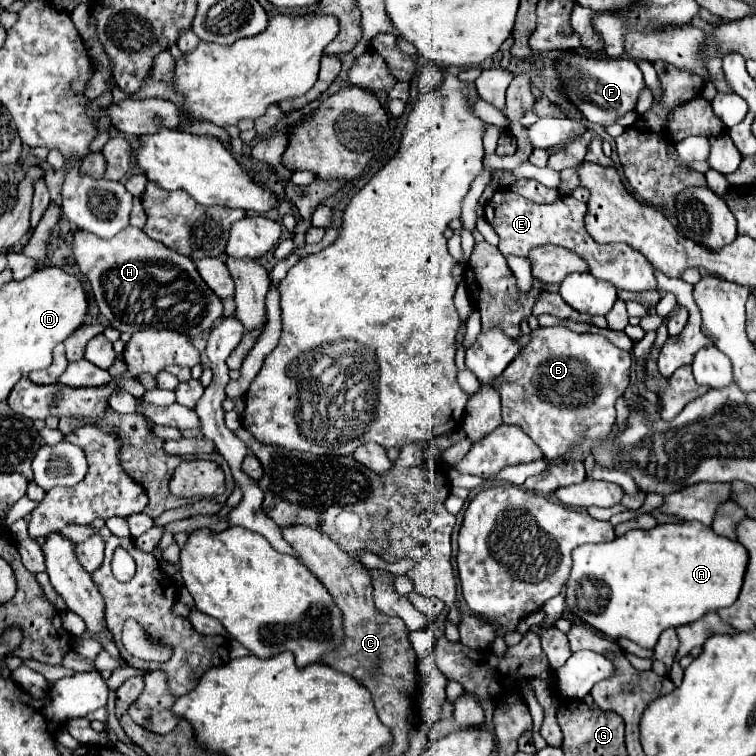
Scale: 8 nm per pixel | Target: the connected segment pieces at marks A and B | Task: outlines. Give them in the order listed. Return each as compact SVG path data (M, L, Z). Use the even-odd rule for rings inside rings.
M697 521L657 525L647 531L627 531L605 545L581 545L575 549L565 591L567 599L577 599L575 593L579 593L579 605L595 611L579 609L577 615L575 601L571 603L575 617L581 617L611 639L627 637L639 647L653 649L661 631L693 623L709 611L729 607L741 591L747 563L749 553L739 541L721 537ZM585 581L599 587L593 599L583 589Z
M537 327L531 331L531 341L511 361L511 365L495 379L495 389L501 395L503 423L519 425L543 451L545 459L555 461L567 453L571 443L585 433L591 443L605 441L615 425L615 401L629 386L631 355L603 335L575 333L567 327Z

